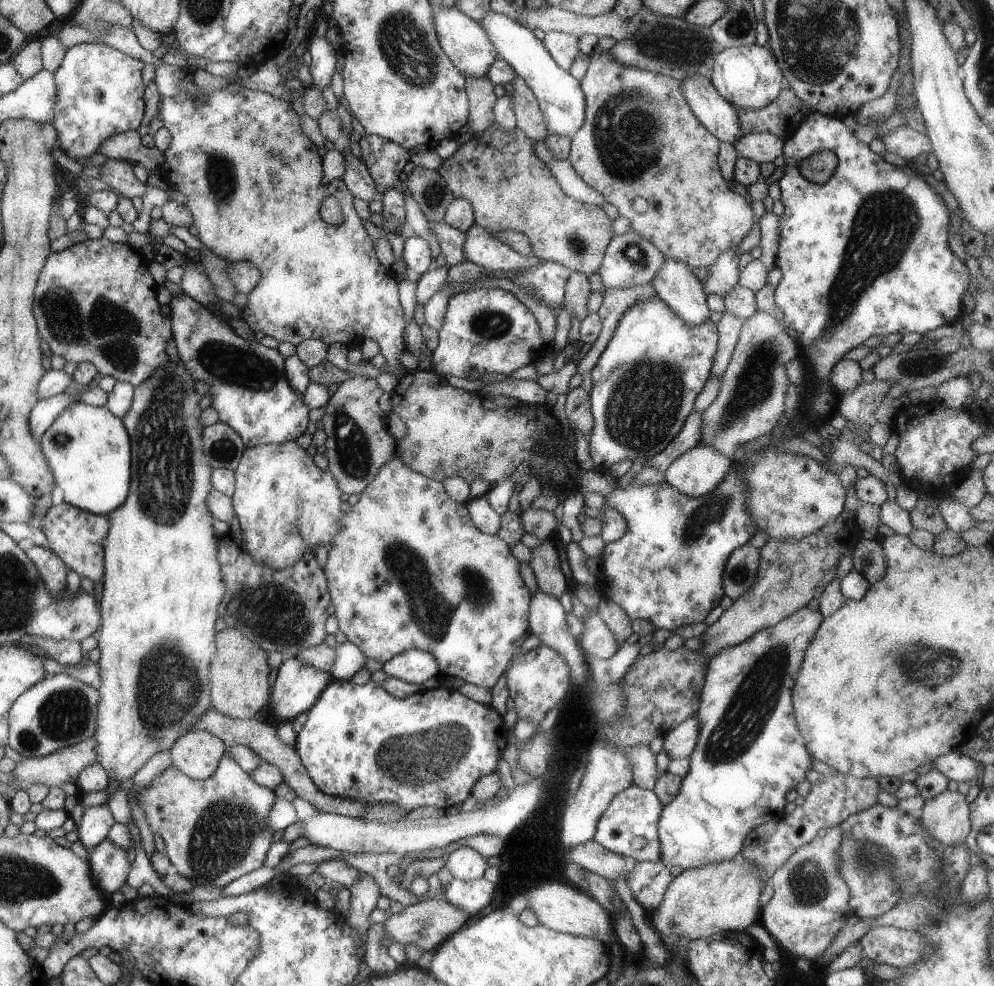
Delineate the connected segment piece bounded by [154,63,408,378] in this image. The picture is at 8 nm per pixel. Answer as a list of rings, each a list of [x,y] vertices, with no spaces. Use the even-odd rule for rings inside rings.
[[[162,63],[161,66],[155,68],[156,88],[160,93],[160,104],[157,117],[162,120],[164,127],[169,129],[172,134],[172,142],[169,144],[168,150],[164,153],[164,164],[158,168],[158,173],[162,178],[166,179],[167,184],[176,190],[180,190],[188,200],[186,206],[192,213],[193,224],[198,228],[199,236],[204,248],[214,251],[218,256],[221,256],[229,263],[234,261],[248,261],[251,262],[260,272],[262,278],[254,287],[254,290],[247,294],[246,308],[242,311],[242,318],[246,324],[256,332],[263,332],[266,336],[273,336],[279,342],[290,342],[290,344],[300,344],[303,340],[311,338],[320,339],[324,344],[329,347],[334,342],[340,344],[352,344],[356,338],[361,343],[368,337],[376,340],[380,345],[381,354],[385,358],[387,370],[390,374],[400,378],[406,374],[408,370],[400,363],[400,358],[406,353],[405,346],[405,328],[406,321],[402,311],[402,305],[399,297],[399,282],[391,274],[378,259],[377,254],[374,252],[373,239],[368,232],[364,229],[364,225],[358,217],[352,200],[354,197],[348,190],[346,184],[342,179],[333,179],[330,182],[324,182],[324,173],[322,171],[322,159],[317,151],[317,146],[304,134],[301,127],[301,117],[298,116],[290,102],[279,99],[278,97],[270,96],[270,93],[263,93],[262,91],[253,91],[252,89],[242,89],[236,94],[231,94],[228,88],[223,88],[212,92],[208,96],[201,96],[190,100],[190,76],[186,67],[177,65],[168,65]],[[327,196],[335,196],[341,206],[344,221],[340,226],[328,226],[318,210],[320,210],[321,202]]]

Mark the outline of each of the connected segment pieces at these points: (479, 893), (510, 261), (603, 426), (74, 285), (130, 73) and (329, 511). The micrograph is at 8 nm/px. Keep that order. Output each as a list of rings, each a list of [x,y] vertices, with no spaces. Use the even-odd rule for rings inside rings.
[[[484,877],[473,881],[452,879],[445,890],[446,897],[443,900],[474,916],[492,902],[496,885]]]
[[[472,225],[464,241],[464,258],[466,261],[482,266],[488,272],[510,272],[516,268],[530,268],[543,264],[538,256],[519,255],[512,247],[496,238],[485,228]]]
[[[658,296],[626,309],[596,366],[589,372],[593,382],[589,392],[590,410],[594,419],[588,438],[589,453],[597,470],[608,471],[621,460],[633,462],[640,458],[647,462],[673,441],[694,411],[696,396],[711,377],[718,345],[717,323],[709,318],[697,325],[688,324]]]
[[[107,238],[86,239],[66,250],[54,252],[45,262],[37,280],[34,312],[49,354],[61,356],[66,362],[92,363],[100,374],[112,376],[118,383],[140,386],[168,361],[166,340],[174,337],[172,321],[160,314],[156,287],[148,266],[126,243],[110,242]]]
[[[80,43],[69,48],[55,70],[55,103],[53,127],[59,132],[59,147],[73,160],[75,158],[90,158],[99,152],[100,145],[111,136],[124,131],[136,131],[144,118],[145,88],[142,82],[144,63],[118,49],[100,43]]]
[[[290,441],[288,443],[274,444],[266,443],[263,445],[254,445],[253,447],[245,447],[240,464],[235,468],[235,491],[232,496],[233,507],[236,513],[237,528],[239,534],[243,538],[243,542],[250,552],[250,556],[255,561],[260,561],[262,565],[269,565],[272,569],[282,570],[293,567],[296,561],[299,561],[306,553],[314,553],[318,546],[330,546],[331,540],[338,534],[340,528],[340,519],[345,515],[342,511],[342,491],[338,486],[337,480],[330,471],[322,470],[316,466],[313,456],[308,454],[306,450],[298,444],[298,441]]]

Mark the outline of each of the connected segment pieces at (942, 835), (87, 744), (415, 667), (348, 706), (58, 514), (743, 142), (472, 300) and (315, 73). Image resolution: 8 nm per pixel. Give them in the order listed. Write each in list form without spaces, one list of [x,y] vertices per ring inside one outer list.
[[[946,790],[928,799],[920,820],[944,847],[964,843],[972,827],[966,795],[959,791]]]
[[[89,738],[40,758],[23,758],[12,772],[16,775],[16,783],[9,785],[25,790],[34,783],[49,787],[76,783],[86,767],[98,763],[96,746],[95,740]]]
[[[408,649],[383,663],[388,677],[399,678],[412,684],[423,685],[430,678],[440,677],[440,667],[434,655],[424,649]]]
[[[333,679],[308,709],[308,720],[297,734],[294,747],[316,788],[328,796],[390,803],[404,807],[408,813],[422,806],[446,811],[462,805],[478,779],[497,769],[507,747],[507,734],[503,717],[494,707],[468,698],[458,689],[440,685],[399,699],[372,680],[355,685],[352,681]]]
[[[64,502],[50,507],[41,520],[41,530],[49,542],[49,548],[66,563],[68,570],[75,570],[81,577],[90,578],[97,588],[105,574],[104,540],[110,527],[108,516],[98,516]]]
[[[771,132],[746,133],[735,145],[739,157],[753,160],[755,163],[772,163],[782,156],[786,138]]]
[[[467,288],[449,298],[445,323],[439,330],[437,349],[431,354],[432,369],[444,378],[458,376],[475,380],[477,374],[510,374],[518,368],[534,363],[544,353],[544,340],[540,335],[540,326],[530,309],[510,292],[504,289]]]
[[[314,35],[307,40],[307,50],[310,51],[312,65],[310,66],[314,85],[320,90],[331,84],[333,74],[337,66],[338,51],[326,39],[326,37]]]

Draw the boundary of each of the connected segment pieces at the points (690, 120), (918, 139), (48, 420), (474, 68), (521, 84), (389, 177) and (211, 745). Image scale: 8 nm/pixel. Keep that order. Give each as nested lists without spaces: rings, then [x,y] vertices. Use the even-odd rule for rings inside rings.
[[[599,47],[589,58],[590,62],[586,74],[579,81],[585,96],[585,121],[582,128],[579,128],[578,132],[575,132],[574,136],[571,137],[571,151],[568,158],[574,170],[586,184],[598,190],[606,202],[616,206],[620,216],[631,222],[632,231],[649,240],[665,257],[679,260],[690,268],[700,268],[700,266],[710,268],[720,253],[737,247],[757,223],[751,202],[734,192],[720,173],[717,157],[720,141],[712,136],[707,128],[704,128],[698,117],[691,111],[691,106],[682,92],[681,81],[678,79],[622,64],[611,55],[610,51],[601,51]]]
[[[909,126],[896,127],[886,131],[881,137],[885,148],[910,161],[920,155],[927,156],[933,148],[927,134],[922,134]]]
[[[66,392],[40,400],[29,416],[29,424],[33,435],[40,438],[57,419],[57,416],[76,401],[76,392],[73,392],[72,395],[68,395]]]
[[[456,7],[451,9],[434,9],[433,17],[438,40],[446,56],[466,79],[481,79],[487,76],[488,69],[499,58],[494,43],[479,22],[460,12]]]
[[[517,76],[512,83],[514,94],[511,97],[515,106],[517,127],[521,128],[533,141],[545,142],[551,132],[536,95],[521,76]]]
[[[364,135],[359,144],[361,159],[376,183],[379,198],[381,199],[388,189],[398,189],[403,194],[400,173],[410,161],[409,151],[378,135]]]
[[[188,731],[170,749],[174,766],[189,777],[204,780],[216,772],[226,748],[220,737],[208,731]]]

